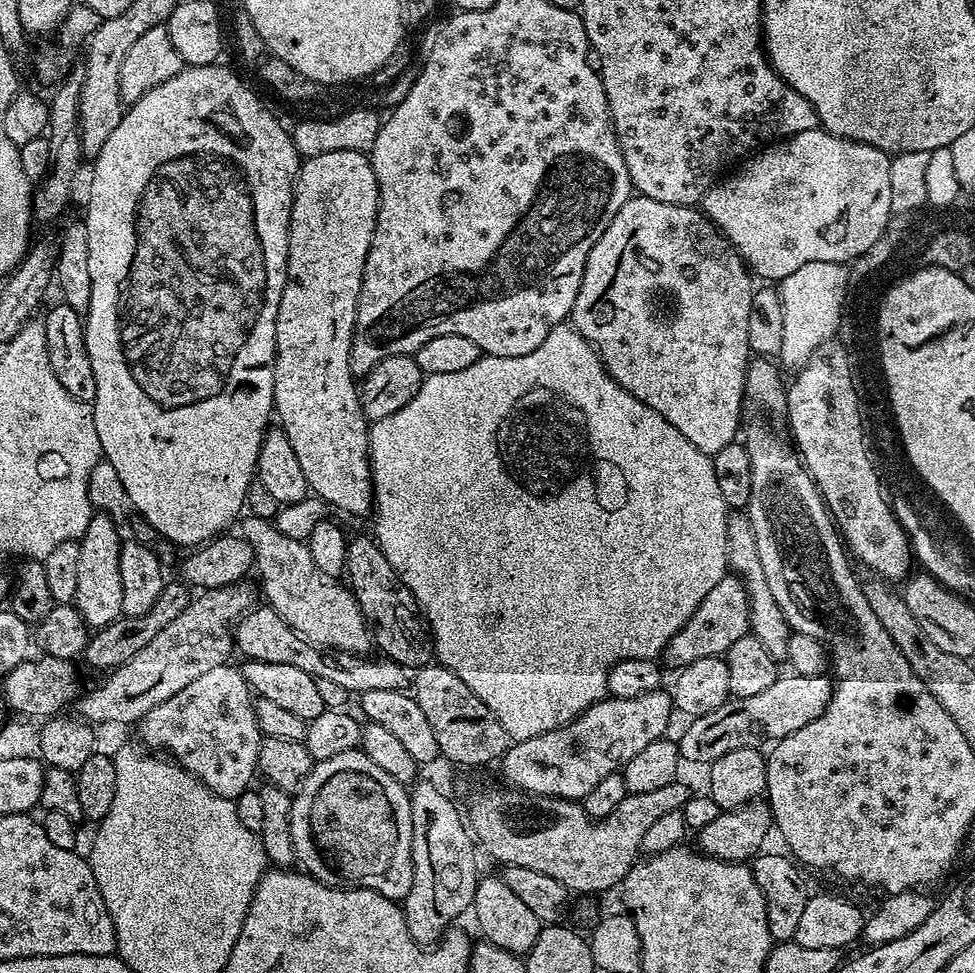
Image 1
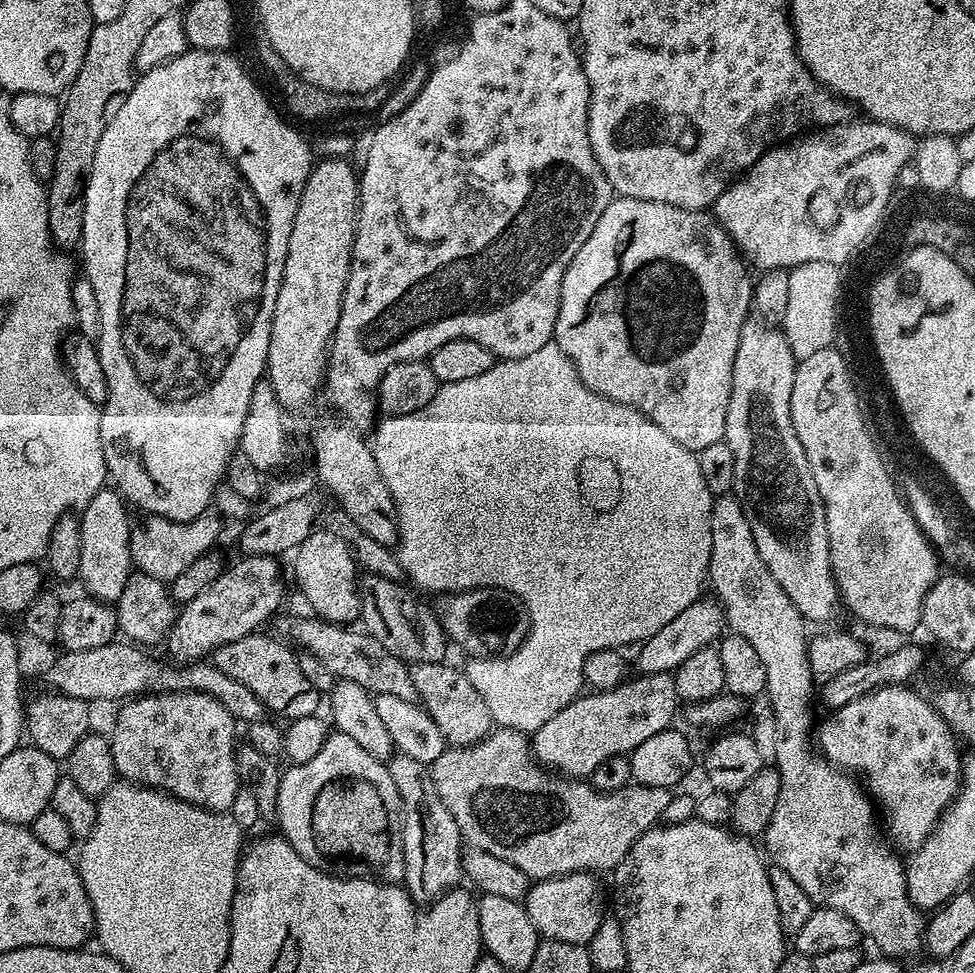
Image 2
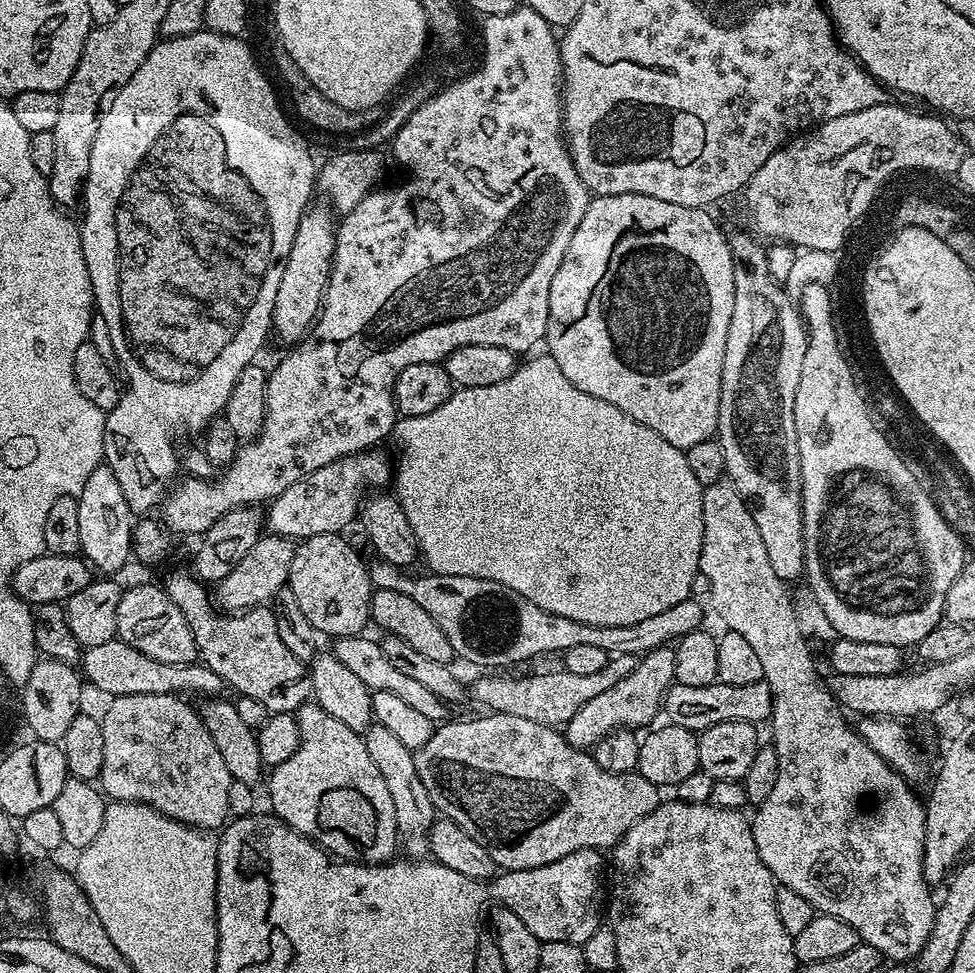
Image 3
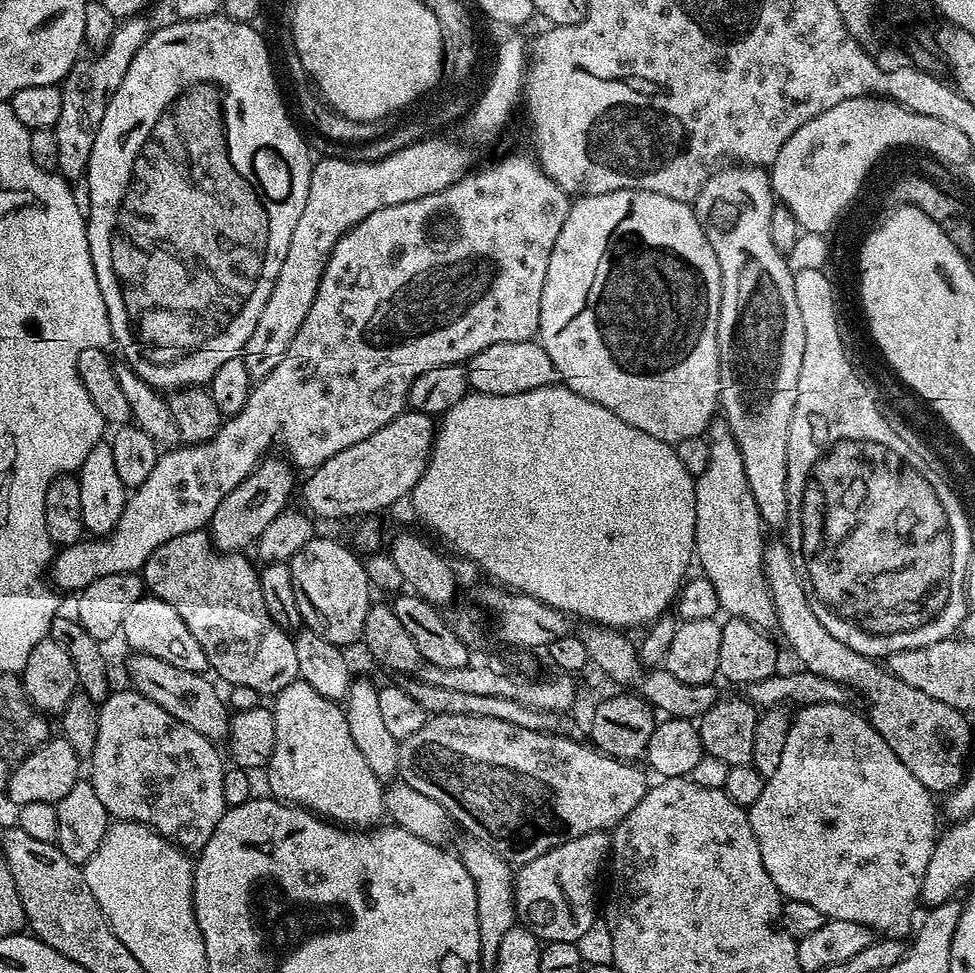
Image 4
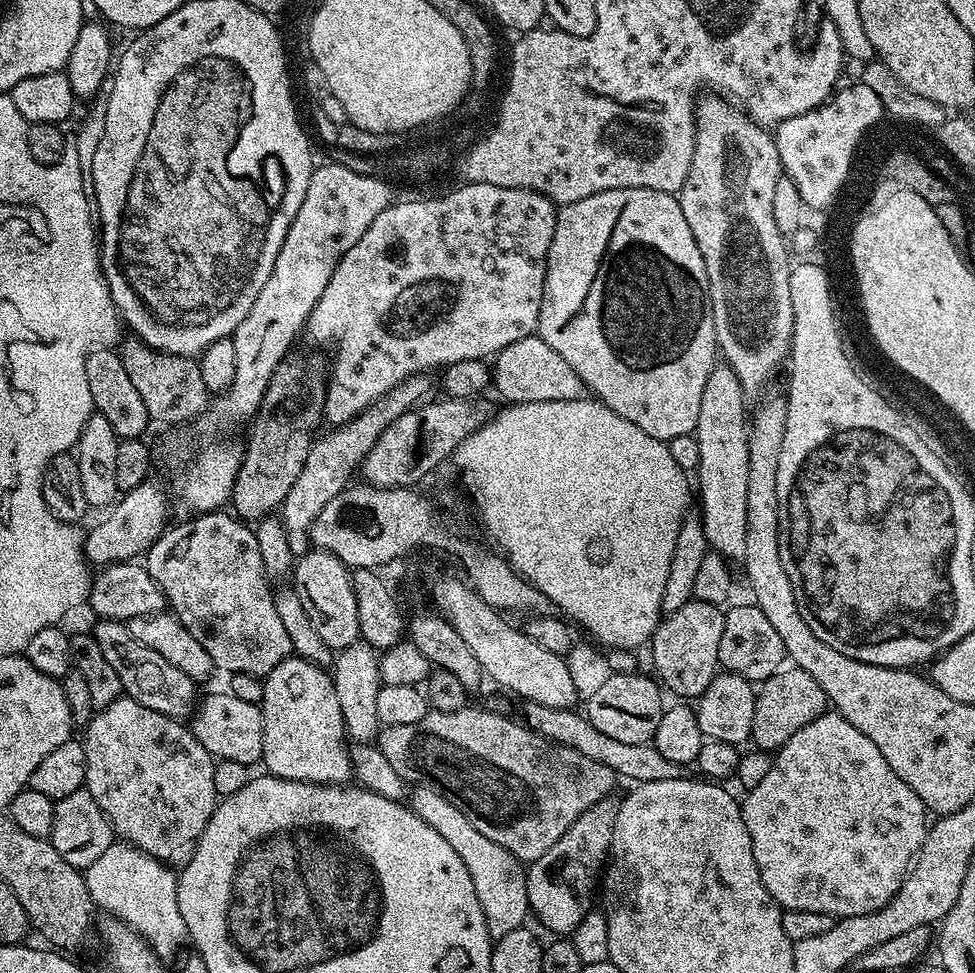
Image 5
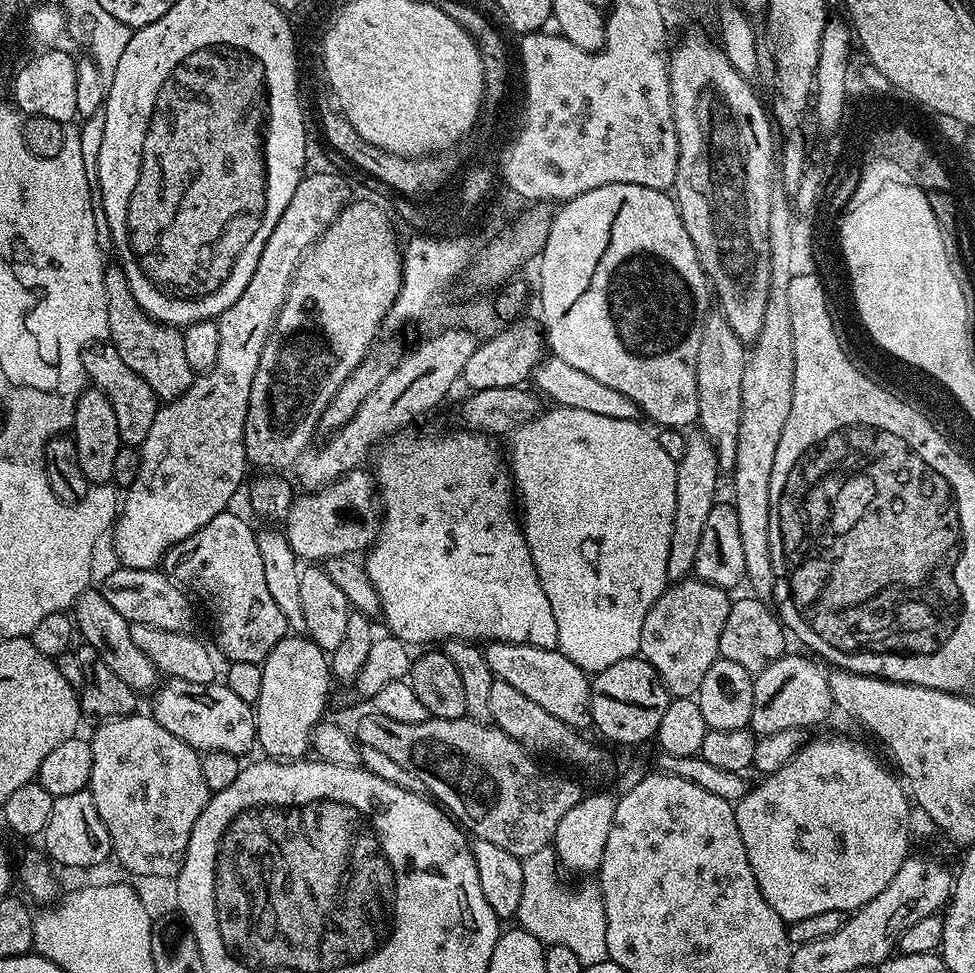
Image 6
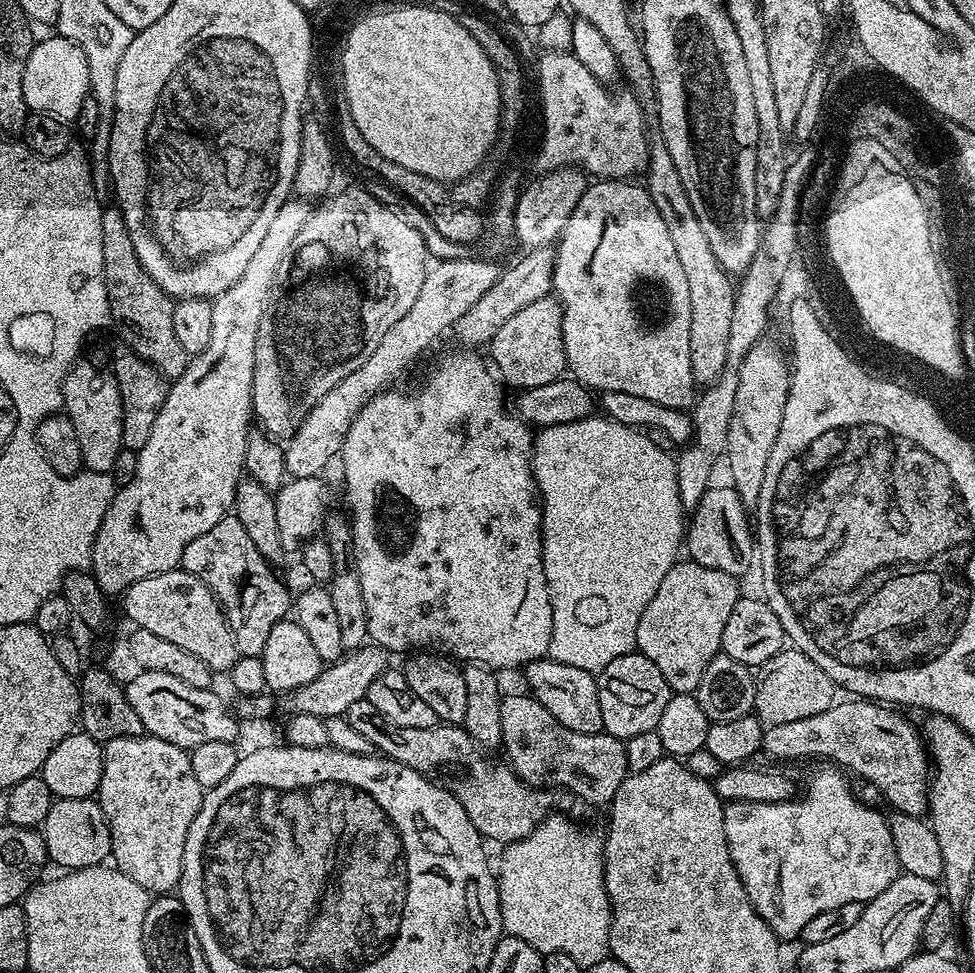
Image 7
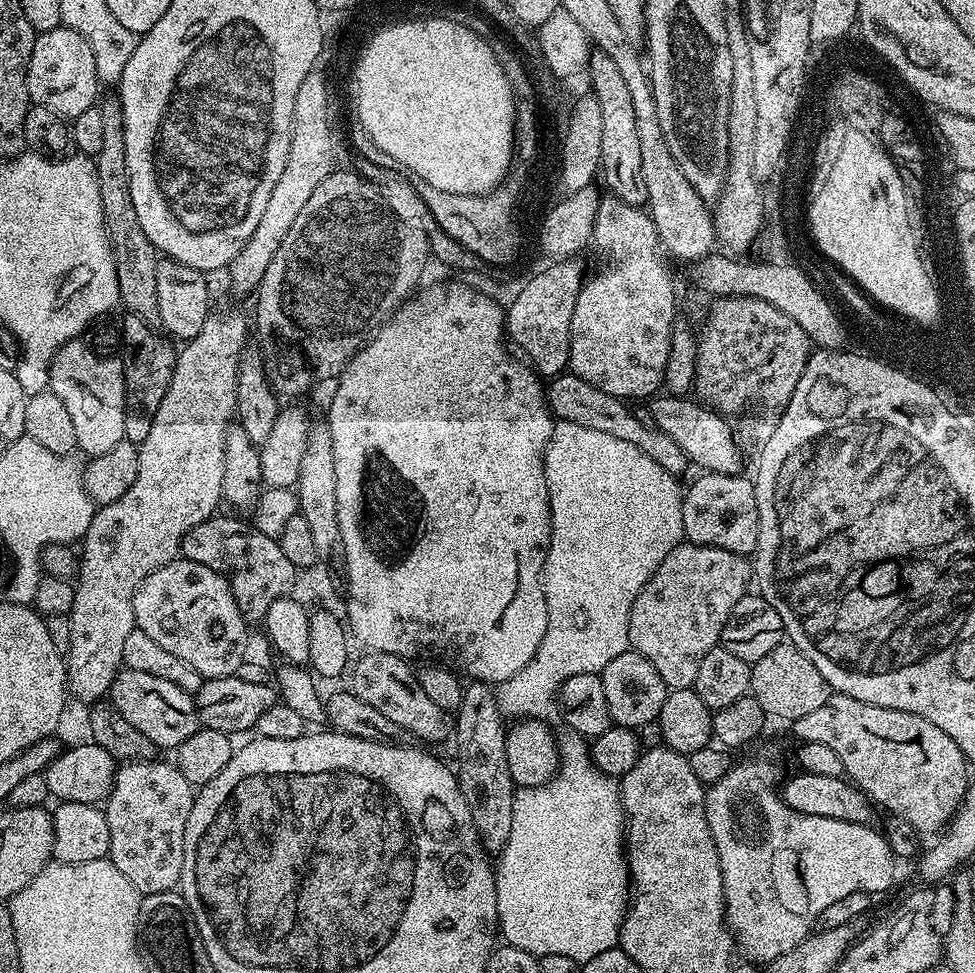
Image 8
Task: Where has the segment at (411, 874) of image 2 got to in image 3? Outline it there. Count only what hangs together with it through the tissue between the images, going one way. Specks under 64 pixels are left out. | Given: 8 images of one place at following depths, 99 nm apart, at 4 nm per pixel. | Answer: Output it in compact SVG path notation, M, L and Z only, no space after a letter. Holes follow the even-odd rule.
M373 722L367 732L363 733L366 751L374 761L378 774L386 781L386 787L390 789L390 798L394 801L394 818L396 819L396 831L399 843L409 857L424 858L429 855L428 831L432 829L432 821L437 819L438 813L432 806L432 799L422 786L422 778L418 778L418 769L414 767L413 749L399 740L395 734L390 734L386 726Z

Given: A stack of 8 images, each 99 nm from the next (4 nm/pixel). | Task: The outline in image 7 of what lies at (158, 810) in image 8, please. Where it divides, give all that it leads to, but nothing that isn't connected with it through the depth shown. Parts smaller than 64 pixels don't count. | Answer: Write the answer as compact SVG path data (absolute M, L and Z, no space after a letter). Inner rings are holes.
M147 734L143 736L116 736L103 745L103 750L104 761L102 762L102 782L98 793L98 803L110 826L110 834L112 835L111 859L114 861L115 867L119 868L122 874L126 874L126 878L134 878L134 882L138 882L138 886L142 886L149 894L171 893L179 885L182 878L186 834L190 834L190 822L194 822L194 818L204 801L206 791L198 782L198 778L194 778L194 769L190 766L190 755L183 748L174 746L170 742L162 742L162 738Z

